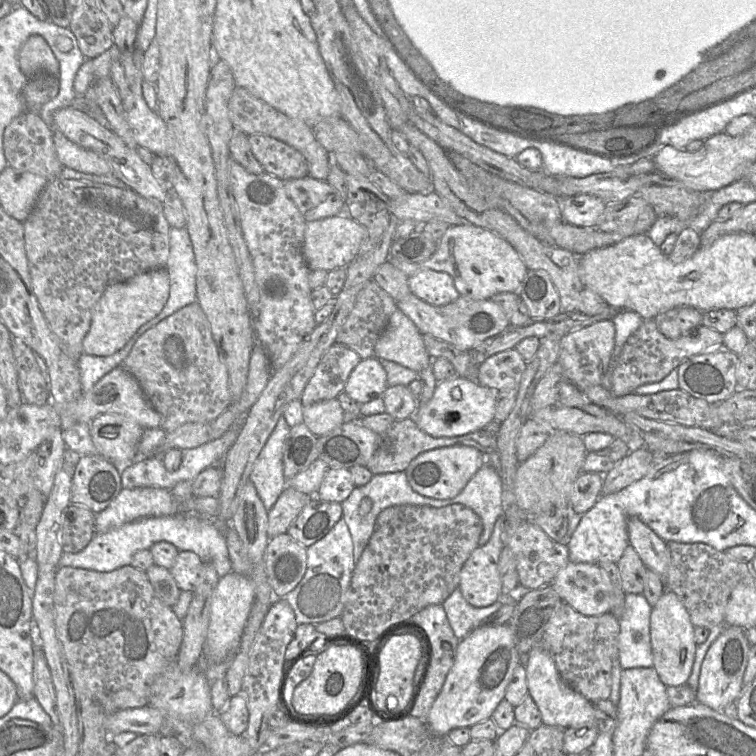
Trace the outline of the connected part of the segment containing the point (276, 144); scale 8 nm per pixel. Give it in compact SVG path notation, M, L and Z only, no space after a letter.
M248 136L252 153L264 172L282 181L308 176L308 164L298 150L269 136Z

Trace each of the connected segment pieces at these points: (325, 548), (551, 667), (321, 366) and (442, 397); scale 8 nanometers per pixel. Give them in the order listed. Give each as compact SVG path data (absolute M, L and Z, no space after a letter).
M343 517L320 540L307 547L307 570L300 583L285 597L292 607L296 621L299 624L318 624L340 617L345 595L349 589L352 574L355 568L352 537Z
M541 642L533 645L529 651L528 663L525 667L528 694L536 703L542 718L542 723L559 726L565 729L577 726L598 726L601 730L600 715L591 701L574 690L560 676L554 660Z
M335 343L322 356L301 395L303 406L338 398L347 380L362 359L352 349Z
M460 376L437 383L433 397L413 416L418 427L433 437L456 437L479 430L494 421L497 392Z

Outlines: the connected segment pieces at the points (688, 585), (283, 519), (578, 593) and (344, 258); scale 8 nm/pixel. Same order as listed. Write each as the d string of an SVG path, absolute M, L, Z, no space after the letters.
M666 542L669 568L664 577L666 589L673 591L687 609L694 626L709 629L724 625L724 613L730 594L737 584L749 573L750 563L733 559L703 542Z
M287 485L276 503L268 511L267 532L269 538L287 533L288 528L311 497L314 496L306 495Z
M568 562L550 584L562 601L585 616L610 612L613 589L597 564Z
M347 215L306 222L303 255L307 266L311 271L325 270L327 272L345 268L358 254L366 236L366 228Z

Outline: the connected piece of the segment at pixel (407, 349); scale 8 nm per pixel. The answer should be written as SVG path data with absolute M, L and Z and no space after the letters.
M397 308L375 346L375 357L394 361L419 373L433 362L422 336L414 322Z

